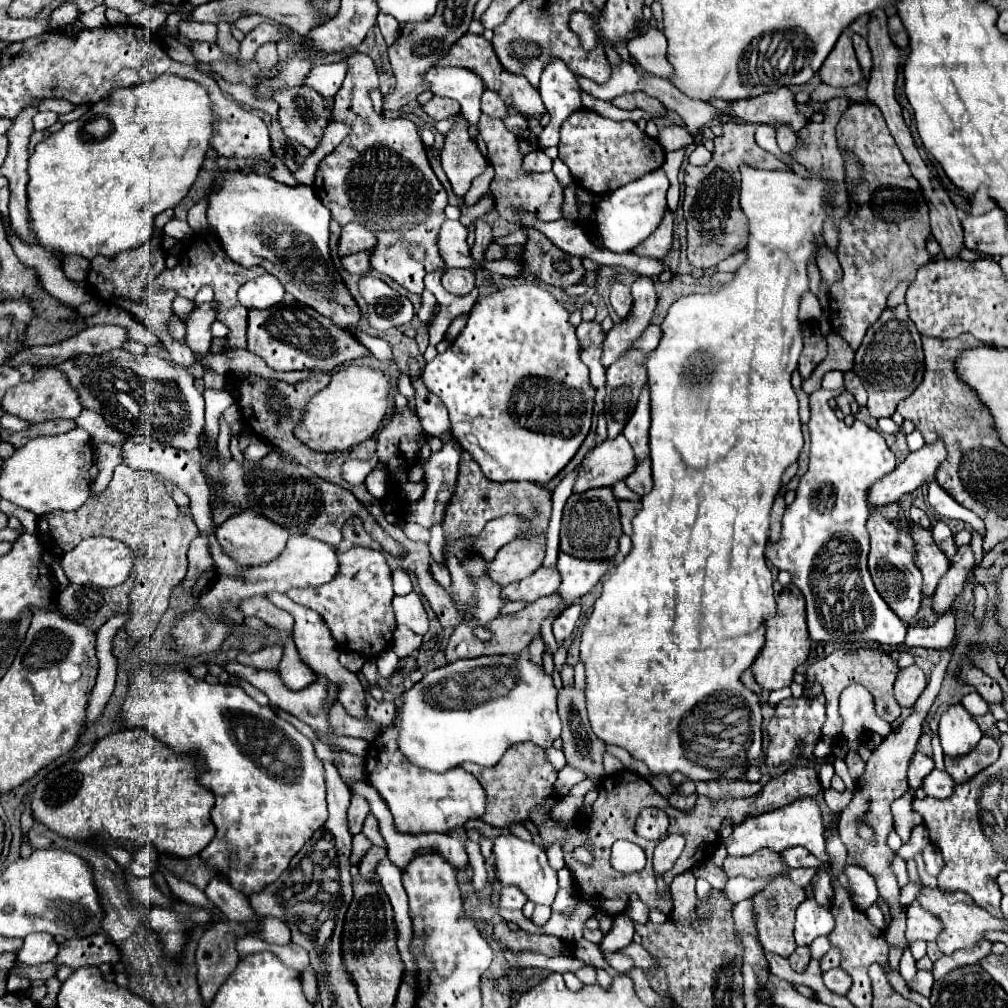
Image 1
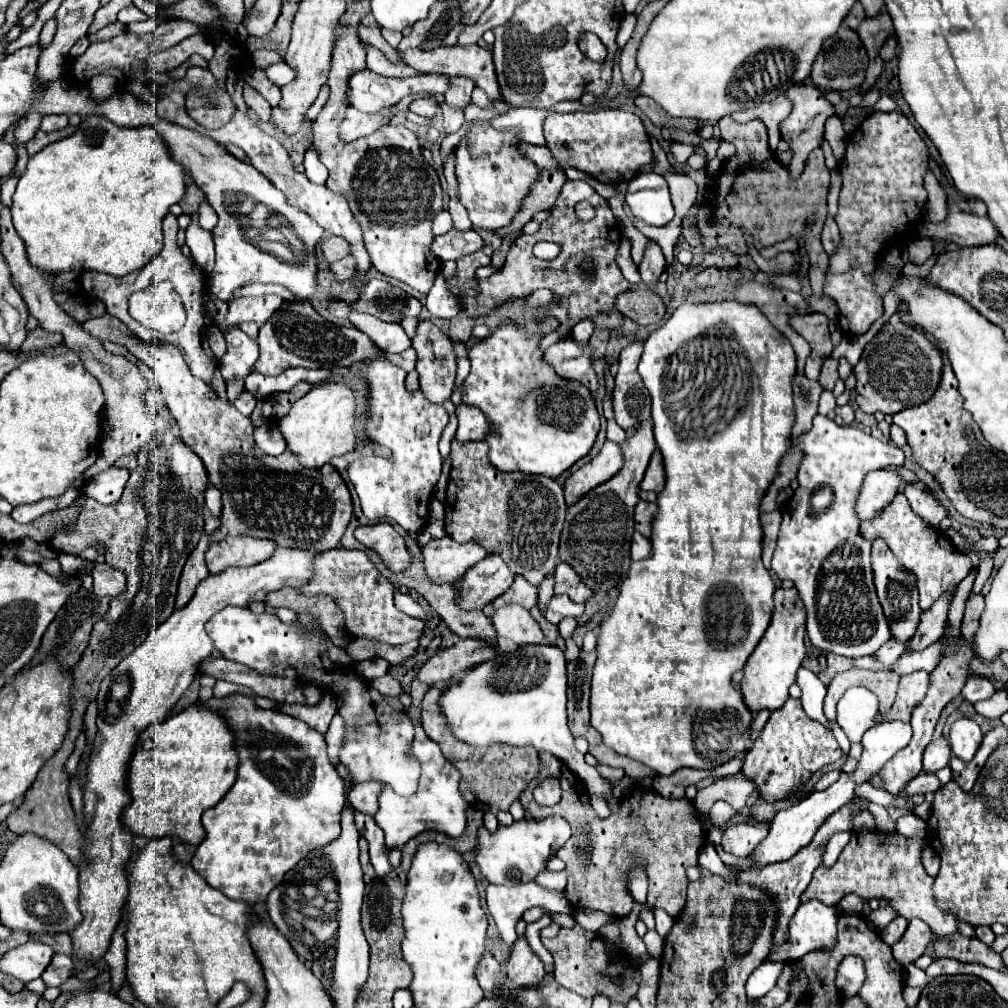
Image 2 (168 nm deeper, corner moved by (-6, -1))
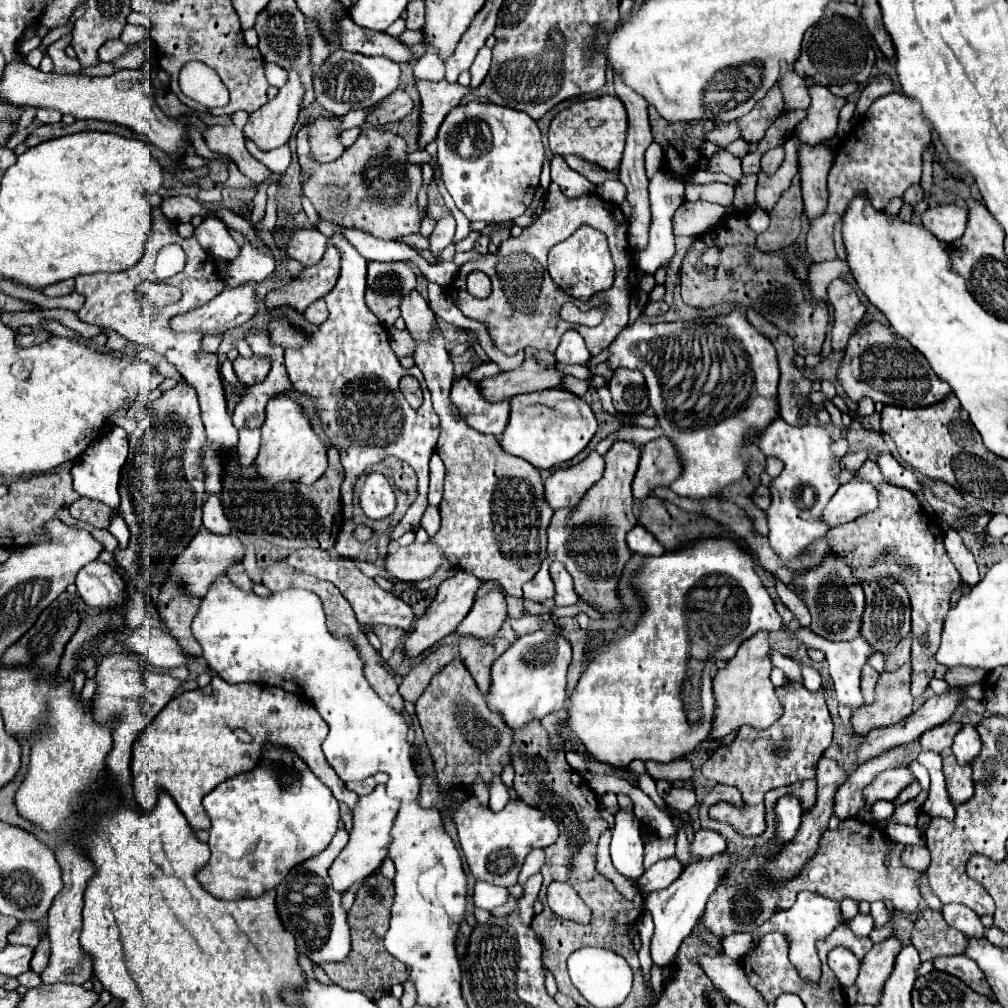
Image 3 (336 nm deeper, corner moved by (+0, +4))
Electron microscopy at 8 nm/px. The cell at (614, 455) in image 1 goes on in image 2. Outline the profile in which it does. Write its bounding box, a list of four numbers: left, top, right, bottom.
[565,442,623,506]

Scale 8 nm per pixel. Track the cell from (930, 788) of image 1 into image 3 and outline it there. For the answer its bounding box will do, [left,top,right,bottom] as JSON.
[863,767,913,805]

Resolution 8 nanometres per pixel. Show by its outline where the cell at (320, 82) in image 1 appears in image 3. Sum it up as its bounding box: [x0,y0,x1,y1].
[265,63,287,89]

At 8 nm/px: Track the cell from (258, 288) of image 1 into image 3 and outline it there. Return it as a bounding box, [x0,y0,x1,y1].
[169,283,259,335]

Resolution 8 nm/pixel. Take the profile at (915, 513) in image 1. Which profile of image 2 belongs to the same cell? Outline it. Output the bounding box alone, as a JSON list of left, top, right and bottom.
[903,482,947,528]

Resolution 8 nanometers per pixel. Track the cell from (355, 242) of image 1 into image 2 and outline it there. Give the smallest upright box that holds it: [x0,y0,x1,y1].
[321,236,349,262]

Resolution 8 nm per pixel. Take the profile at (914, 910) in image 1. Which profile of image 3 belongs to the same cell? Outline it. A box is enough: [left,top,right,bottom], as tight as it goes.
[857,937,901,1005]

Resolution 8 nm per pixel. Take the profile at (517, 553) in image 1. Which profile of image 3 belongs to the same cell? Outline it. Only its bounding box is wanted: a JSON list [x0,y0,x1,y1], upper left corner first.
[403,571,481,657]

